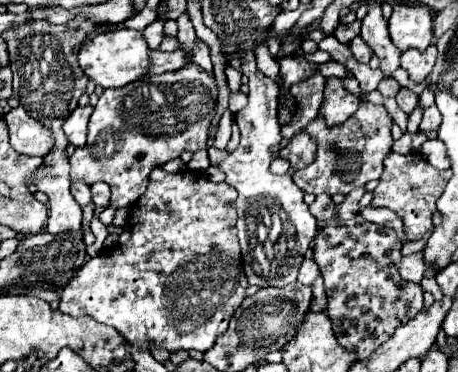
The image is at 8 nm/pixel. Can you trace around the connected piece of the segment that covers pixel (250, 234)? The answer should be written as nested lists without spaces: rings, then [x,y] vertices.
[[[251,50],[239,54],[237,58],[241,62],[241,72],[249,78],[249,102],[235,114],[235,122],[241,130],[241,144],[219,168],[227,176],[225,182],[239,192],[235,202],[237,230],[249,284],[259,288],[283,286],[297,280],[305,252],[317,234],[317,220],[303,202],[303,190],[291,180],[291,176],[275,176],[269,172],[273,158],[269,148],[281,142],[281,126],[277,122],[277,82],[259,72]]]

